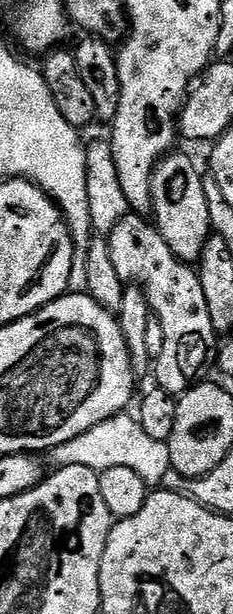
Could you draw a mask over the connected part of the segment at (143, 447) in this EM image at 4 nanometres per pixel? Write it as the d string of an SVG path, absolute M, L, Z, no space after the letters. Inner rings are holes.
M120 414L93 426L93 430L50 449L50 456L56 469L65 466L85 466L101 473L113 466L126 466L127 469L141 474L141 478L145 478L149 486L162 485L165 474L172 472L167 441L149 438L138 419L131 414Z

